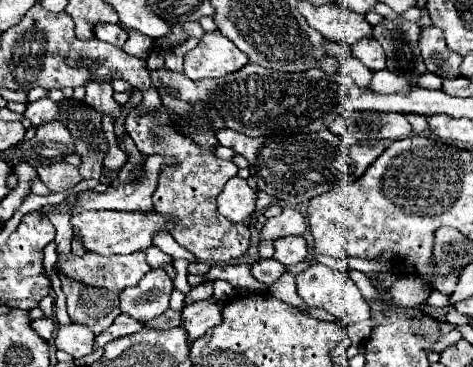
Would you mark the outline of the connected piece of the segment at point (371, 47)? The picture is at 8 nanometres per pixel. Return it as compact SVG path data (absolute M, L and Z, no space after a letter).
M366 38L366 42L358 42L358 46L352 46L350 50L352 50L352 56L358 58L372 72L378 72L378 70L386 68L384 50L374 38Z

